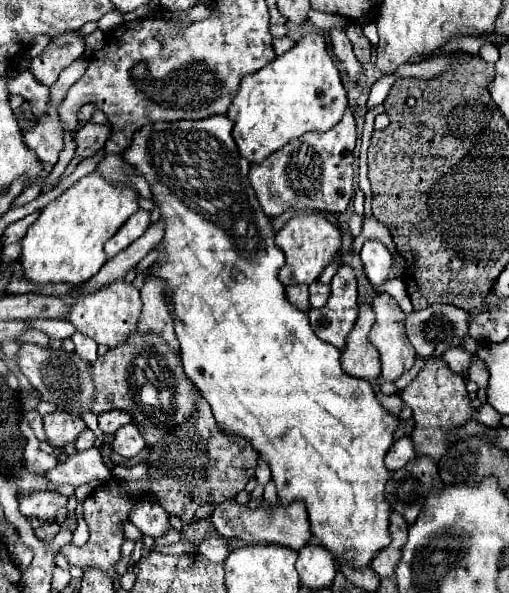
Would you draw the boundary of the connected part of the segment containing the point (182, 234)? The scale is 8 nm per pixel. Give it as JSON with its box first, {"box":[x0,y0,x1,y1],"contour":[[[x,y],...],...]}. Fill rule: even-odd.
{"box":[122,115,400,569],"contour":[[[212,115],[212,117],[200,119],[200,121],[180,119],[180,121],[148,123],[140,131],[134,133],[130,147],[122,153],[122,159],[126,165],[132,165],[136,171],[140,171],[148,179],[148,183],[152,187],[152,199],[160,207],[160,221],[164,223],[166,231],[164,231],[162,243],[158,245],[160,247],[158,261],[148,269],[148,275],[162,279],[164,281],[164,293],[170,295],[174,329],[176,329],[176,337],[180,341],[180,359],[184,365],[184,373],[198,387],[198,391],[204,395],[204,399],[212,405],[212,413],[214,413],[214,419],[220,425],[220,429],[226,435],[246,439],[252,445],[252,449],[256,449],[260,459],[264,459],[268,463],[268,467],[272,471],[272,481],[276,483],[280,503],[290,505],[296,499],[304,501],[308,515],[310,515],[312,535],[318,539],[318,543],[324,549],[328,549],[336,559],[340,559],[336,563],[340,565],[342,561],[348,559],[346,563],[352,565],[354,569],[370,567],[374,555],[378,551],[382,551],[384,547],[388,547],[392,541],[390,533],[388,533],[388,521],[390,521],[392,509],[386,501],[386,489],[384,489],[384,485],[390,477],[390,471],[384,467],[384,455],[388,453],[388,449],[394,443],[394,431],[398,429],[400,419],[396,415],[388,413],[380,405],[370,381],[354,379],[342,371],[342,365],[340,365],[342,351],[332,347],[330,343],[320,341],[316,337],[314,329],[310,327],[308,315],[288,303],[284,285],[278,279],[278,271],[284,265],[284,253],[276,247],[274,231],[272,231],[272,219],[266,217],[264,211],[260,209],[260,203],[256,201],[256,193],[248,181],[250,163],[244,161],[236,149],[236,143],[232,139],[232,121],[226,115]],[[240,223],[244,223],[244,225],[248,223],[248,229],[244,235],[240,233],[240,229],[238,229],[238,235],[234,233],[234,227],[236,225],[240,227]]]}

